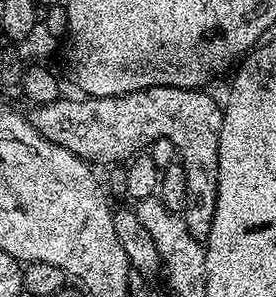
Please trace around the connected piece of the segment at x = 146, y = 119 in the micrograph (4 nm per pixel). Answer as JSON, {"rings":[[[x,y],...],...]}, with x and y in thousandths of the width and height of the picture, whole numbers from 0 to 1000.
{"rings":[[[569,290],[514,296],[435,323],[333,323],[239,337],[217,330],[174,350],[130,350],[105,377],[120,438],[149,451],[178,478],[207,492],[236,492],[264,519],[315,542],[333,559],[359,552],[431,552],[500,525],[543,492],[558,471],[609,471],[649,508],[678,623],[670,626],[670,694],[656,717],[670,761],[699,801],[746,811],[757,774],[772,761],[772,707],[786,694],[786,559],[793,556],[793,455],[808,407],[808,367],[797,340],[761,323],[761,306],[714,296],[630,296],[627,290]]]}

